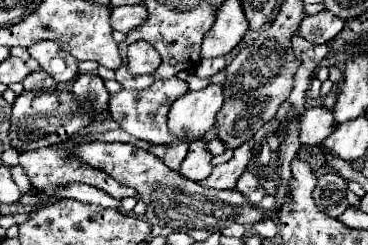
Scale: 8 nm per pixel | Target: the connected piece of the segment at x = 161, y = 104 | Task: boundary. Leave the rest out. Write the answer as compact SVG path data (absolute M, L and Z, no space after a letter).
M156 77L156 81L144 89L144 91L128 91L128 89L122 89L114 95L110 95L110 117L120 125L120 129L124 129L126 133L130 133L132 137L136 139L144 139L144 141L150 141L154 145L164 145L164 143L184 143L184 139L176 139L170 135L168 131L168 125L166 125L166 119L168 119L168 111L170 111L170 105L182 97L182 93L188 93L188 85L186 81L180 81L176 77L172 79L162 79L162 77Z

